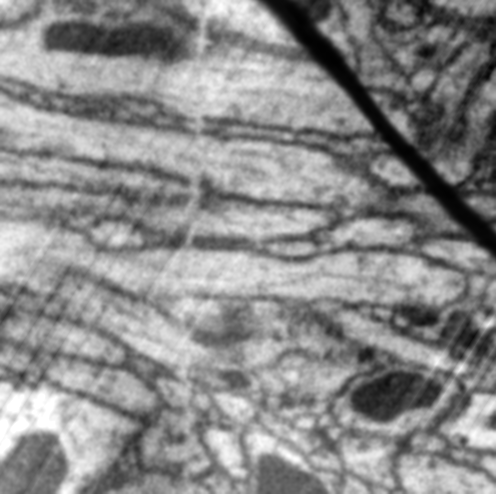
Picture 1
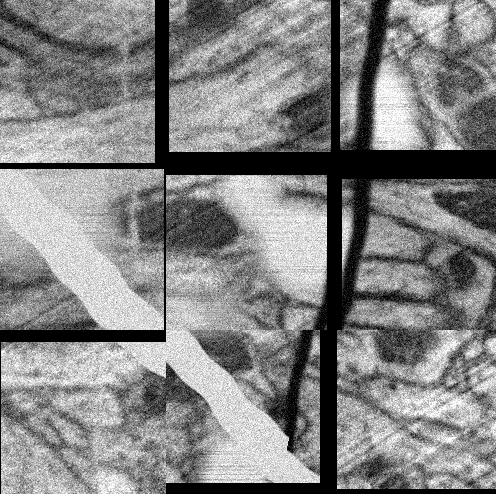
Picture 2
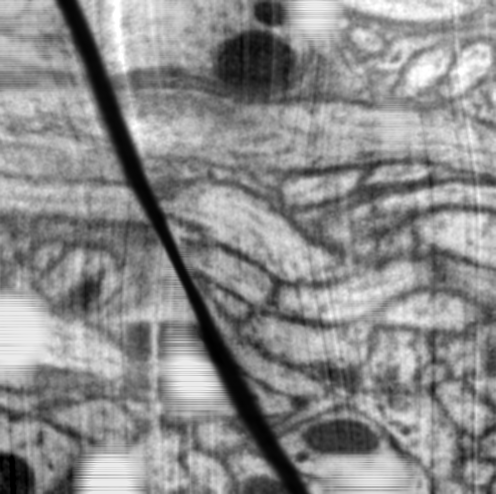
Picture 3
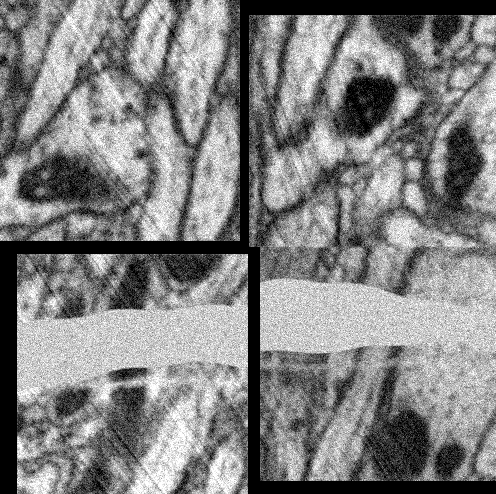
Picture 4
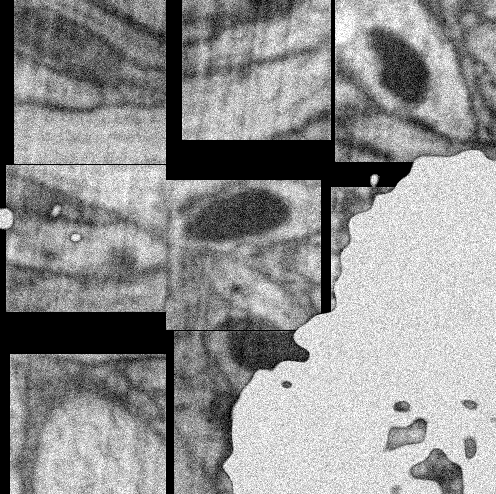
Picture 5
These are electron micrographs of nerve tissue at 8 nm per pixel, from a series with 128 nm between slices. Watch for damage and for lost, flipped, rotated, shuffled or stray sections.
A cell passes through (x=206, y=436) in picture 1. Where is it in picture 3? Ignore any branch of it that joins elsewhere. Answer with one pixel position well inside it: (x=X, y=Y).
(x=208, y=469)

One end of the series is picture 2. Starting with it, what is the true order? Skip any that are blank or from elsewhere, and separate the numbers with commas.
2, 5, 4, 3, 1

